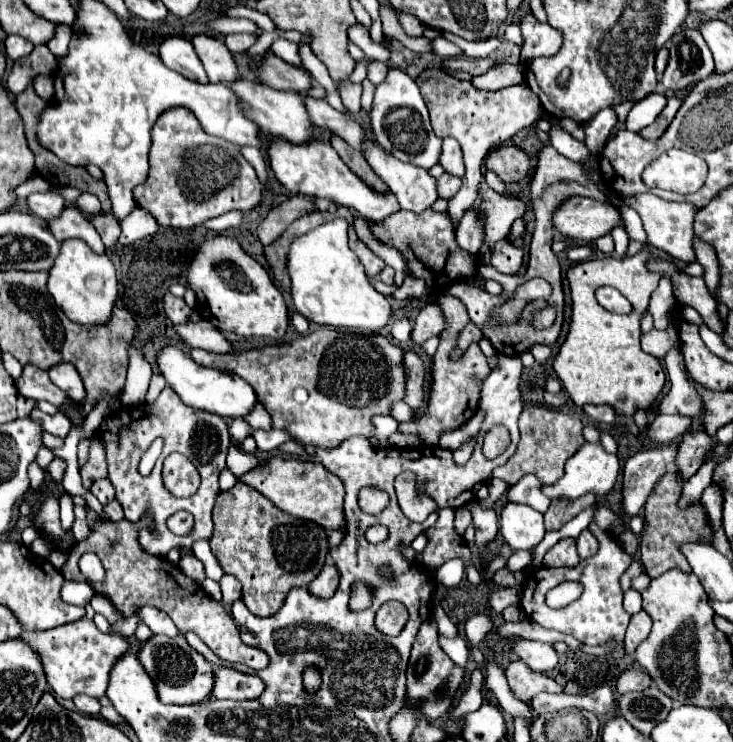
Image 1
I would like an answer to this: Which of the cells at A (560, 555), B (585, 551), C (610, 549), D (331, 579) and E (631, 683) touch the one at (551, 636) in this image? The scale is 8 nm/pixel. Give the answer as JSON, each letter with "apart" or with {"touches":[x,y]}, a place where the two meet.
{"A":"apart","B":"apart","C":{"touches":[555,630]},"D":"apart","E":"apart"}

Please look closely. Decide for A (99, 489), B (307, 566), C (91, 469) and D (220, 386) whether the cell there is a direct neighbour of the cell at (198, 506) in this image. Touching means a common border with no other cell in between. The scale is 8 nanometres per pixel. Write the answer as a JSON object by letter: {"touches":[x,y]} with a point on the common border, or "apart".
{"A":{"touches":[112,484]},"B":{"touches":[211,515]},"C":{"touches":[105,452]},"D":{"touches":[194,407]}}

